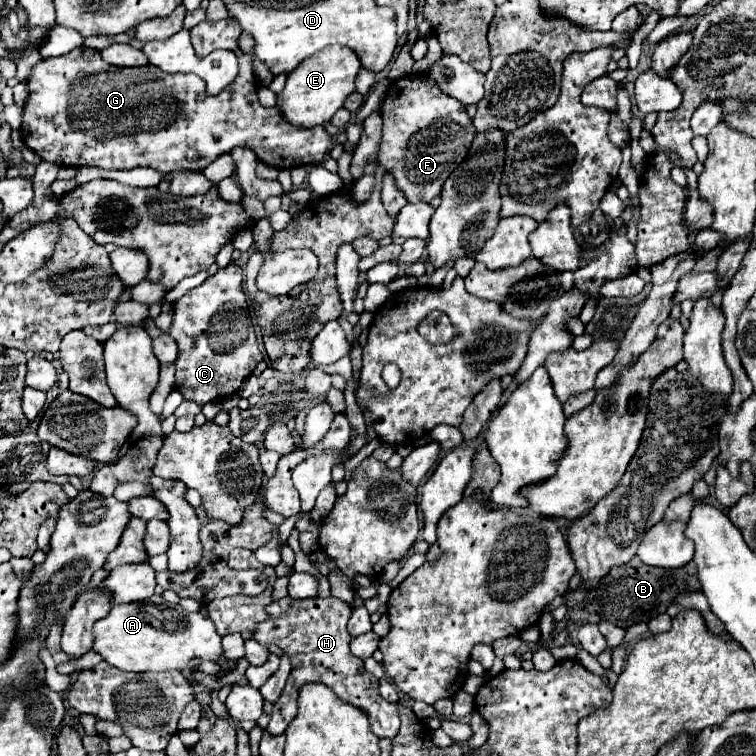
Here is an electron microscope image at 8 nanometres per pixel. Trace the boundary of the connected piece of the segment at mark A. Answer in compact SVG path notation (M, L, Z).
M161 595L137 603L113 605L111 613L93 625L93 651L121 671L195 671L199 663L191 663L193 657L199 661L217 661L223 655L221 635L215 631L211 619L201 613L187 613L179 605L169 605Z

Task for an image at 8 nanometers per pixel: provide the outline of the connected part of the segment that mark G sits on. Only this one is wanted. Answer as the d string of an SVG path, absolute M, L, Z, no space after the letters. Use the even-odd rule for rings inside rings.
M235 19L203 21L190 31L195 53L207 55L215 49L231 49L239 57L239 75L227 85L219 95L209 95L205 81L189 73L167 73L155 65L143 67L115 67L101 59L101 53L89 47L77 47L67 55L51 57L39 61L31 71L31 81L27 81L29 99L23 107L21 135L29 149L33 149L43 161L51 161L59 167L81 167L93 165L103 169L133 169L133 167L153 167L163 175L175 169L201 171L211 161L227 155L235 147L243 145L255 151L257 159L275 165L277 169L293 169L299 165L317 165L333 147L333 137L321 127L303 129L289 123L279 107L263 107L257 99L257 83L253 75L253 55L239 49L237 39L241 35L239 23ZM189 149L199 153L197 161L189 161L185 155Z

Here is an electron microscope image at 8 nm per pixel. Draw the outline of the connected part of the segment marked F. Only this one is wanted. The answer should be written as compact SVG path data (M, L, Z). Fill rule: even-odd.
M409 75L395 83L391 83L387 97L381 105L383 117L383 139L379 157L371 159L365 177L347 189L353 199L366 201L371 196L375 179L373 165L379 161L385 169L395 175L397 187L403 191L407 201L431 201L441 193L445 179L459 167L459 163L467 157L471 141L475 137L475 127L465 111L465 105L449 95L439 93L435 83L431 83L423 75Z

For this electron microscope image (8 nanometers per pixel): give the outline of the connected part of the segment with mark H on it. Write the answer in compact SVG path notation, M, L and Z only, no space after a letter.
M283 597L279 601L273 601L267 607L269 619L259 623L259 631L255 633L255 641L267 645L275 643L277 647L283 647L283 651L291 657L291 675L287 679L287 685L281 693L281 697L273 703L271 721L267 725L267 733L281 735L287 729L287 723L295 717L295 695L297 689L303 683L319 681L325 683L335 691L335 695L355 707L361 707L369 715L371 729L377 737L389 737L393 739L399 731L399 715L395 711L395 705L385 701L379 695L379 679L365 671L363 661L349 651L349 639L347 633L347 621L351 615L351 607L335 597L315 597L315 599L291 599Z

